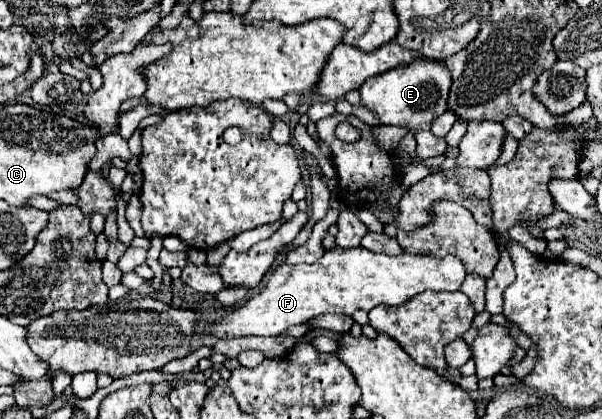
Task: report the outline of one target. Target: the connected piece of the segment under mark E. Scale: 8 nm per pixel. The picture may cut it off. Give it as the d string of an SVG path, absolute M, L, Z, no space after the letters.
M413 61L411 65L395 67L387 73L369 77L359 93L361 93L361 105L369 111L373 111L381 125L395 125L405 127L407 131L423 131L431 127L431 121L437 119L441 113L447 111L447 95L451 87L451 75L447 73L447 67L441 61Z

